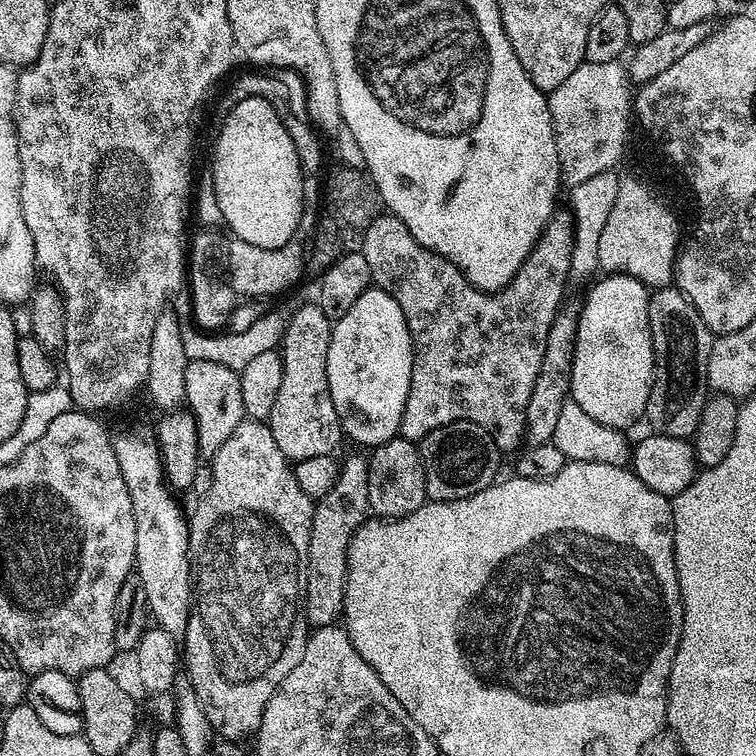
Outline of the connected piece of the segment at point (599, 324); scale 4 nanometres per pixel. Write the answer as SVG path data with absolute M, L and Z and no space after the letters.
M608 274L582 300L576 331L576 349L572 359L571 399L594 422L628 430L648 410L652 372L656 359L648 321L649 289L629 276Z

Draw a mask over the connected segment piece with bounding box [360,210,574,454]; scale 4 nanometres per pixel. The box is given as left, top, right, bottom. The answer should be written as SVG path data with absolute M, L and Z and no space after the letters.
M557 210L512 281L496 292L484 292L464 277L464 269L418 243L414 234L410 234L396 216L381 214L370 222L370 230L366 230L360 251L370 266L372 284L386 290L394 302L402 306L412 339L410 390L406 394L399 430L403 439L419 442L436 428L465 420L489 432L501 453L515 453L521 447L526 426L526 402L530 402L530 390L534 390L542 366L546 334L550 334L550 326L566 300L564 287L570 284L573 246L572 213Z

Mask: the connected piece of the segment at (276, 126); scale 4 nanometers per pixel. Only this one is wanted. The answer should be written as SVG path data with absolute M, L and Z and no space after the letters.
M241 96L235 103L236 105L229 110L228 117L225 118L224 125L220 128L220 133L216 136L216 153L212 156L212 167L210 167L218 206L221 207L223 223L233 232L231 235L235 239L245 240L248 243L253 243L254 246L260 246L262 248L281 248L282 246L286 246L286 242L290 242L290 238L296 233L296 227L300 225L301 216L305 215L304 180L306 180L306 174L300 168L298 150L294 150L294 142L290 140L290 134L287 133L286 126L278 118L274 106L266 98L262 98L261 96Z

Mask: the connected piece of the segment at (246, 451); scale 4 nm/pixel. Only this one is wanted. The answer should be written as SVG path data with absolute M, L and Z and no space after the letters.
M245 418L222 442L222 450L211 457L213 481L210 492L199 497L196 513L191 513L188 520L188 561L192 567L192 615L188 617L188 629L182 637L182 652L186 657L186 675L192 682L192 688L206 710L208 720L212 723L213 733L228 742L243 741L243 736L251 737L262 722L264 707L278 690L280 683L302 662L302 636L292 632L292 627L302 616L304 587L306 586L306 566L308 565L308 547L310 546L310 526L312 525L312 509L314 502L306 494L302 494L302 486L298 486L296 473L285 460L282 450L278 450L278 442L274 442L274 434L263 420Z

